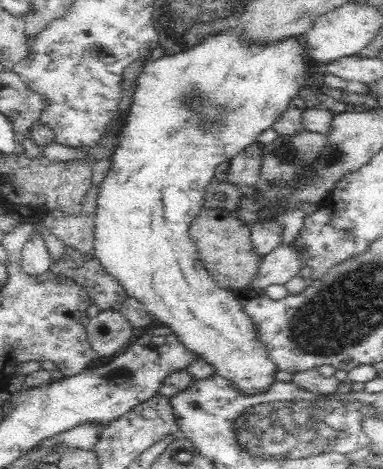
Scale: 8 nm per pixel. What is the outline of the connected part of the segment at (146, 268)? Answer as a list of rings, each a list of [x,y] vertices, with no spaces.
[[[221,33],[218,36],[208,37],[199,45],[193,46],[191,49],[176,53],[170,56],[163,56],[156,60],[147,61],[142,68],[142,72],[138,74],[137,84],[132,97],[132,105],[130,106],[130,114],[126,119],[125,124],[120,131],[118,137],[118,146],[115,147],[112,155],[111,170],[107,173],[103,181],[96,189],[96,214],[94,216],[94,257],[99,260],[103,270],[113,276],[126,291],[126,295],[134,297],[145,306],[146,312],[153,319],[161,321],[163,326],[167,326],[173,330],[175,336],[183,347],[195,354],[199,359],[211,365],[213,373],[219,377],[223,377],[225,381],[229,381],[230,385],[237,392],[245,394],[245,396],[254,396],[263,393],[275,383],[275,374],[277,373],[276,363],[268,354],[264,341],[260,340],[254,321],[245,313],[242,298],[235,298],[233,292],[229,292],[226,288],[221,288],[209,275],[209,272],[201,266],[199,258],[197,258],[197,249],[189,237],[188,229],[190,223],[199,215],[204,205],[204,191],[209,182],[213,180],[213,176],[219,165],[229,162],[245,147],[252,145],[257,137],[264,131],[272,128],[284,112],[289,108],[290,102],[296,96],[300,96],[303,90],[303,83],[307,78],[305,73],[304,61],[305,49],[299,37],[289,38],[285,41],[275,42],[267,46],[257,46],[257,44],[241,44],[237,40],[236,33]]]

